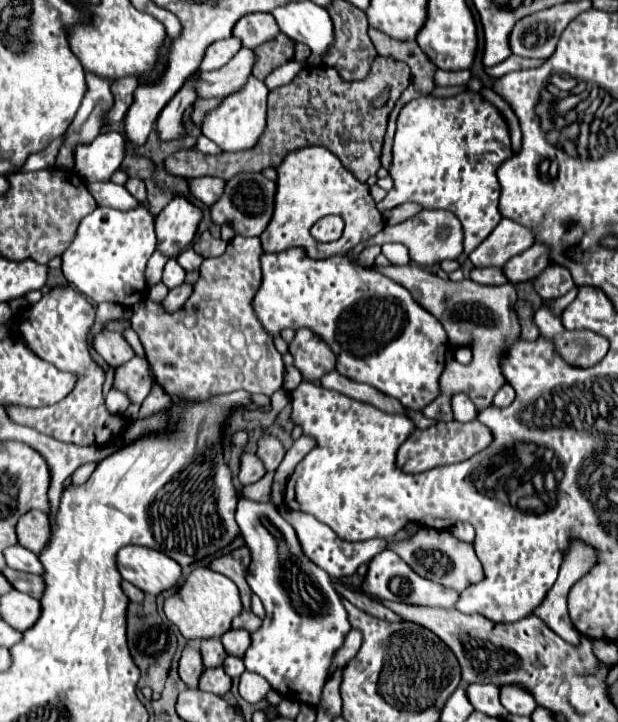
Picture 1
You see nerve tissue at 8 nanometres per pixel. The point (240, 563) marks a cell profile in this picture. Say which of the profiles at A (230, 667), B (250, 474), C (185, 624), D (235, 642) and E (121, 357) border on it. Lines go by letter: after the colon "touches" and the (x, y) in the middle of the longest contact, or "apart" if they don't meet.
A: apart
B: apart
C: touches (232, 581)
D: apart
E: apart

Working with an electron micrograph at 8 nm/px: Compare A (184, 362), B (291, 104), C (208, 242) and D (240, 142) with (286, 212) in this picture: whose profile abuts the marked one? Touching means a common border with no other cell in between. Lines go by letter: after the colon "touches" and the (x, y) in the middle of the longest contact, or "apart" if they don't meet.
A: touches (261, 244)
B: touches (328, 151)
C: apart
D: apart

